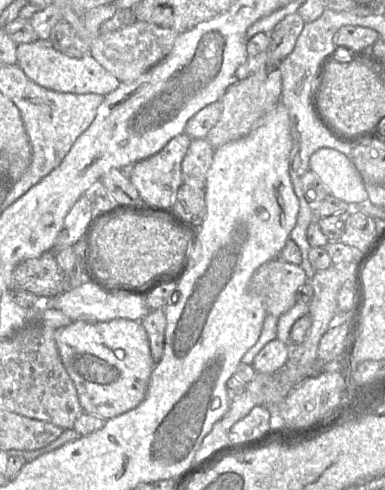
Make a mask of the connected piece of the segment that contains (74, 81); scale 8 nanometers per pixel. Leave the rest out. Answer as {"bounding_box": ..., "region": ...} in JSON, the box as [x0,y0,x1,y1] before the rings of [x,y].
{"bounding_box":[16,39,121,96],"region":[[[49,39],[18,44],[16,58],[17,64],[29,79],[56,92],[106,96],[121,85],[121,82],[104,69],[89,52],[80,51],[75,46],[61,47]]]}

